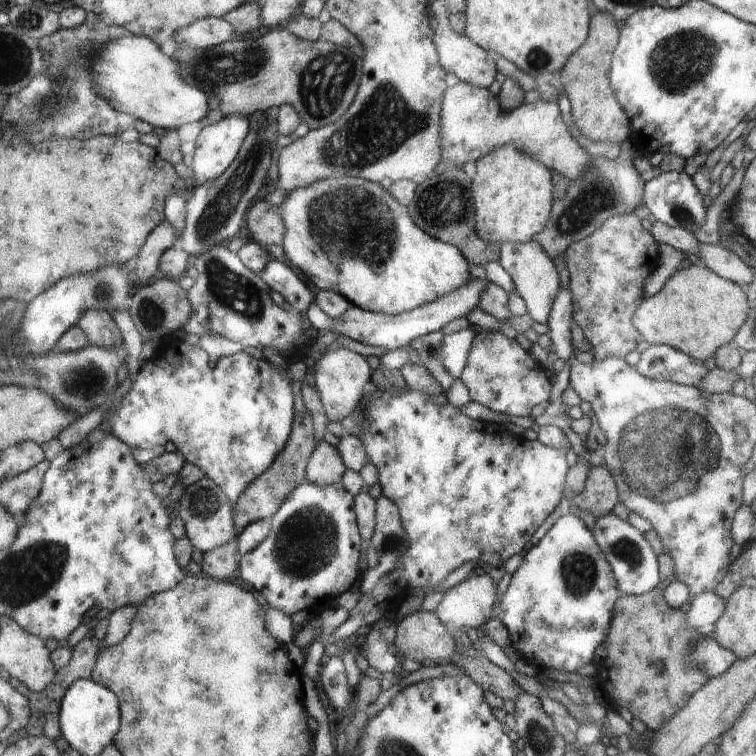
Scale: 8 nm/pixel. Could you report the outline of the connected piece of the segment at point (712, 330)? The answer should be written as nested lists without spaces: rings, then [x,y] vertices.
[[[704,264],[681,267],[658,294],[646,297],[642,310],[631,318],[632,324],[649,345],[665,344],[704,362],[722,344],[730,342],[748,320],[750,306],[742,289]]]

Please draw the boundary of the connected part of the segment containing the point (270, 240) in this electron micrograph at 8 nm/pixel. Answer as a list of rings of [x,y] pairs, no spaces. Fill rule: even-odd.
[[[256,200],[245,218],[251,232],[250,240],[258,241],[264,248],[283,244],[286,226],[278,205]]]

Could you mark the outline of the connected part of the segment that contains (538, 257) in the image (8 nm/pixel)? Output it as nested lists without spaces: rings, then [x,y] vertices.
[[[537,240],[525,243],[502,243],[499,263],[513,280],[517,294],[524,299],[527,313],[536,323],[546,324],[551,306],[561,286],[554,261],[546,254],[542,245]]]

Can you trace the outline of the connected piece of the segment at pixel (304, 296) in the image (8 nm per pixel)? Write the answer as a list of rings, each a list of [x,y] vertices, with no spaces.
[[[272,258],[260,275],[272,290],[282,294],[292,310],[305,312],[309,304],[315,300],[308,286],[280,259]]]

